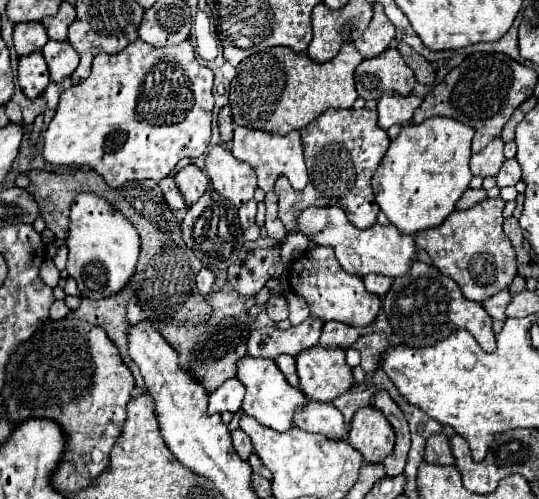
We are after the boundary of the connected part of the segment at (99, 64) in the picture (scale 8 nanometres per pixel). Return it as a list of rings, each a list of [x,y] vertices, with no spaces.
[[[142,39],[130,43],[124,51],[120,53],[114,53],[114,55],[96,55],[94,63],[92,63],[92,73],[86,81],[82,81],[80,85],[76,87],[70,87],[66,89],[62,95],[60,95],[60,103],[58,103],[58,109],[56,109],[56,115],[54,119],[50,121],[46,133],[44,133],[44,147],[42,147],[42,157],[52,163],[52,165],[66,165],[66,167],[82,167],[82,165],[88,165],[92,171],[96,171],[110,187],[122,187],[124,183],[128,181],[140,181],[140,179],[162,179],[166,175],[170,175],[176,167],[176,163],[184,157],[190,157],[190,159],[196,159],[200,157],[208,143],[210,143],[210,123],[212,123],[212,109],[214,109],[214,95],[212,95],[212,81],[214,81],[214,73],[212,69],[200,65],[194,57],[194,49],[190,45],[190,41],[184,41],[180,45],[172,45],[172,47],[152,47],[148,43],[144,43]]]

